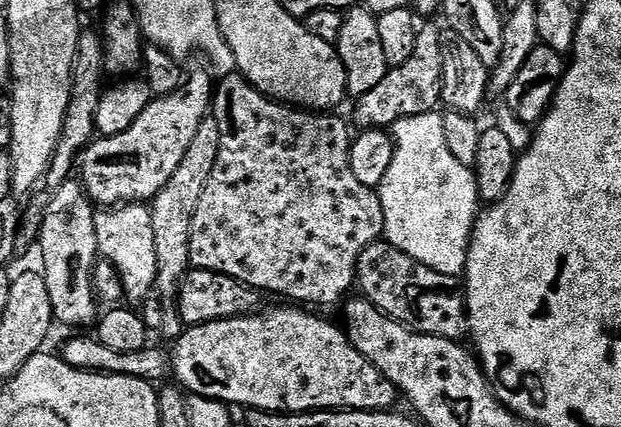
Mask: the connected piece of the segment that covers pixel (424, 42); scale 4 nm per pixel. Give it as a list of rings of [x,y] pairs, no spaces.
[[[433,25],[418,30],[412,55],[404,64],[392,66],[387,75],[369,93],[358,96],[355,103],[355,123],[359,129],[391,129],[406,115],[429,113],[440,106],[443,94],[443,58],[441,31]]]

